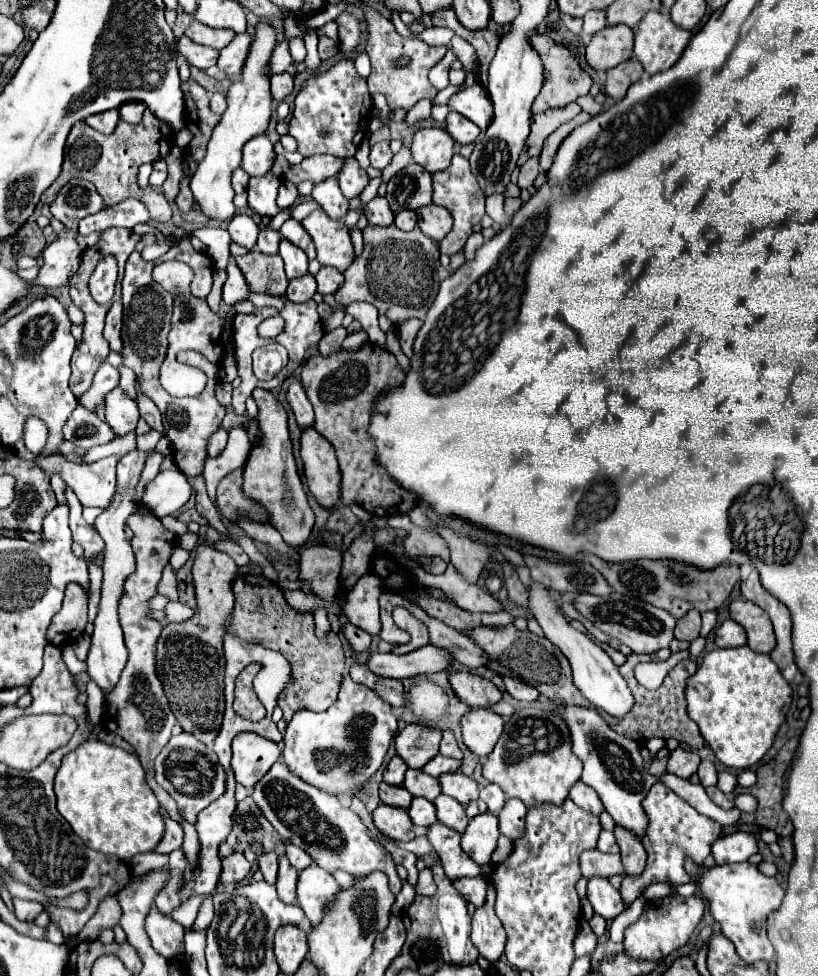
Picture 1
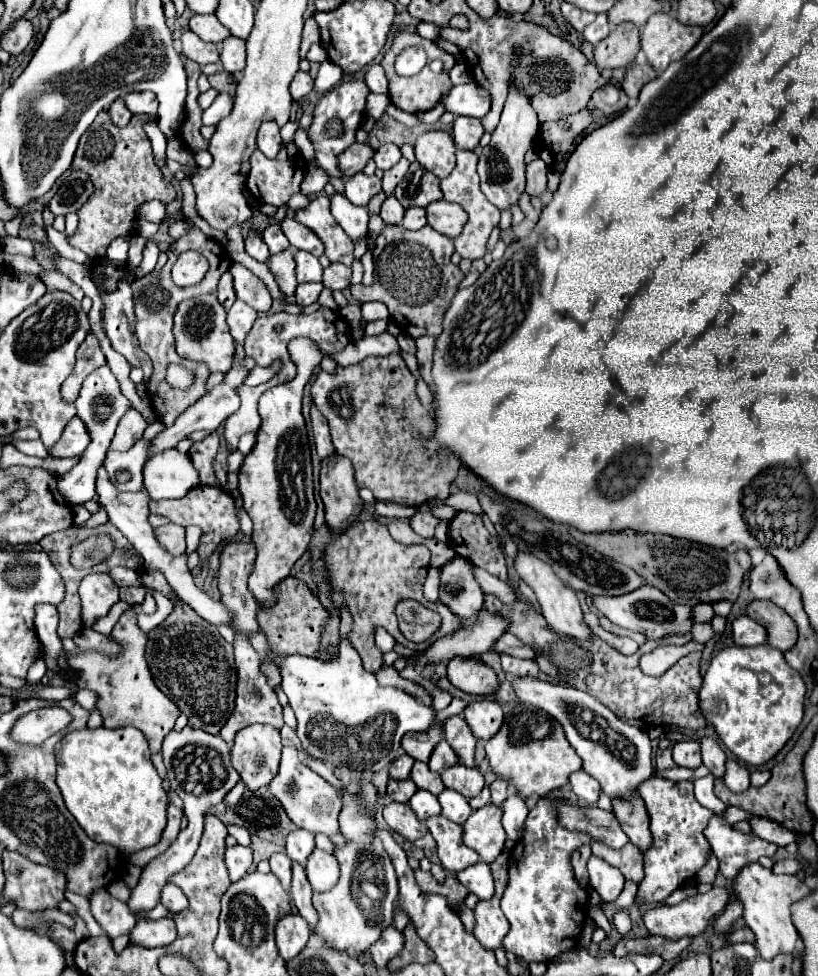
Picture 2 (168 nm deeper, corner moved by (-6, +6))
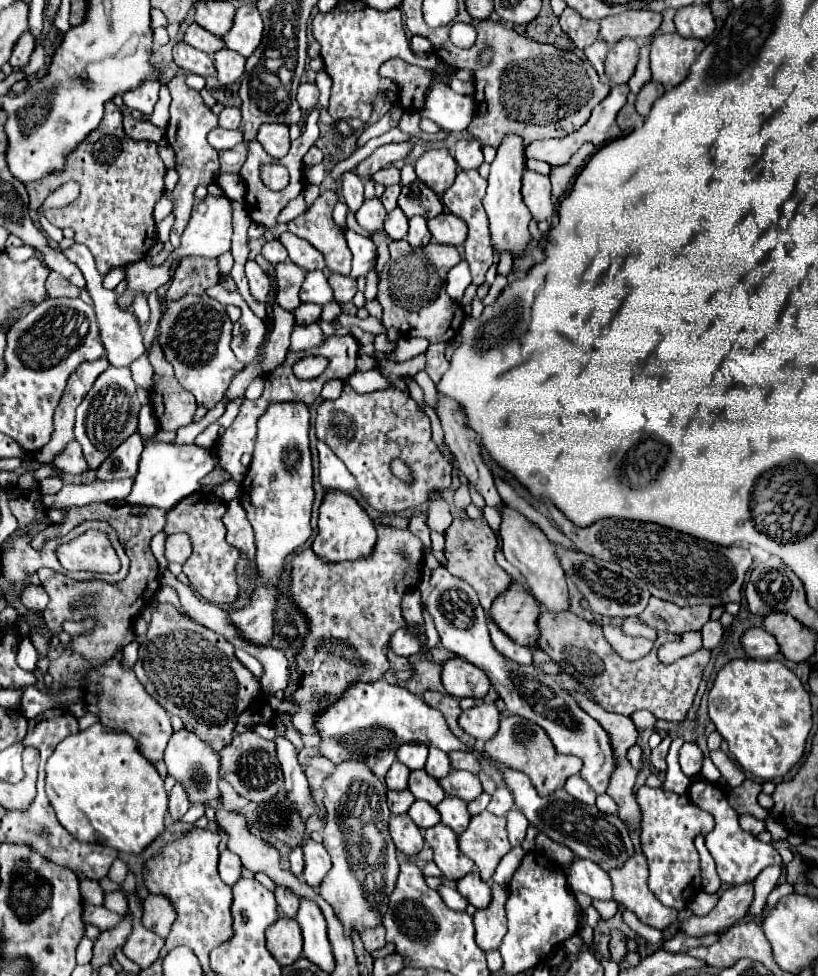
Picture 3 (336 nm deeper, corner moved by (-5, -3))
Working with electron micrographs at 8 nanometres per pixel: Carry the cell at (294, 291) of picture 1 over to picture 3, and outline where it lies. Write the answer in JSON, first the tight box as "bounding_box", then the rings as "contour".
{"bounding_box":[294,302,322,326],"contour":[[[302,302],[302,304],[294,310],[294,316],[296,316],[296,322],[298,322],[300,326],[304,326],[304,324],[316,322],[316,320],[320,318],[320,312],[322,312],[322,308],[318,308],[318,306],[310,304],[310,302]]]}

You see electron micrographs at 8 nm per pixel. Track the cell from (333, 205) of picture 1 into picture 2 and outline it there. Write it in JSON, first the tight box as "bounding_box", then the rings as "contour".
{"bounding_box":[331,193,369,243],"contour":[[[335,193],[331,197],[331,215],[343,227],[343,231],[353,239],[353,243],[357,243],[361,237],[367,235],[367,221],[369,221],[367,209],[351,205],[351,201],[347,201],[345,195]]]}

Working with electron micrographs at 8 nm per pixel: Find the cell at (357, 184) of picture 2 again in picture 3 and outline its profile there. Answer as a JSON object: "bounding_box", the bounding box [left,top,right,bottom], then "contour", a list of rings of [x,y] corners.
{"bounding_box":[356,198,386,232],"contour":[[[366,198],[364,204],[360,206],[360,210],[356,212],[356,220],[366,232],[380,230],[384,218],[386,218],[386,210],[384,210],[380,198]]]}

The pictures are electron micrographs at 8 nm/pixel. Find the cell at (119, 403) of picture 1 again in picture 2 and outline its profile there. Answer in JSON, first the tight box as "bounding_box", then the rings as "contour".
{"bounding_box":[109,411,147,451],"contour":[[[127,411],[123,415],[123,419],[119,421],[119,427],[117,427],[117,433],[109,445],[111,451],[129,451],[141,437],[143,437],[143,431],[145,431],[147,423],[145,419],[135,411]]]}

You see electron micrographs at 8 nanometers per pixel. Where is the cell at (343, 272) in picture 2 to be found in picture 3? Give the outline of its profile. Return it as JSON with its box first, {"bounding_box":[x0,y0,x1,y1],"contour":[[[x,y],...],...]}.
{"bounding_box":[328,274,356,304],"contour":[[[332,274],[328,278],[330,288],[334,290],[334,300],[338,304],[346,304],[352,300],[352,296],[356,294],[356,280],[350,276],[342,276],[342,274]]]}

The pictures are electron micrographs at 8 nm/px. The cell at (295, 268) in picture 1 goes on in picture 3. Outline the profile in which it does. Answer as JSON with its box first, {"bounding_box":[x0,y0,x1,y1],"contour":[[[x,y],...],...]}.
{"bounding_box":[300,270,334,306],"contour":[[[322,270],[306,272],[306,278],[304,278],[302,290],[300,290],[300,300],[302,302],[314,302],[318,306],[324,306],[326,302],[334,300],[332,288],[328,286],[326,276],[322,274]]]}

